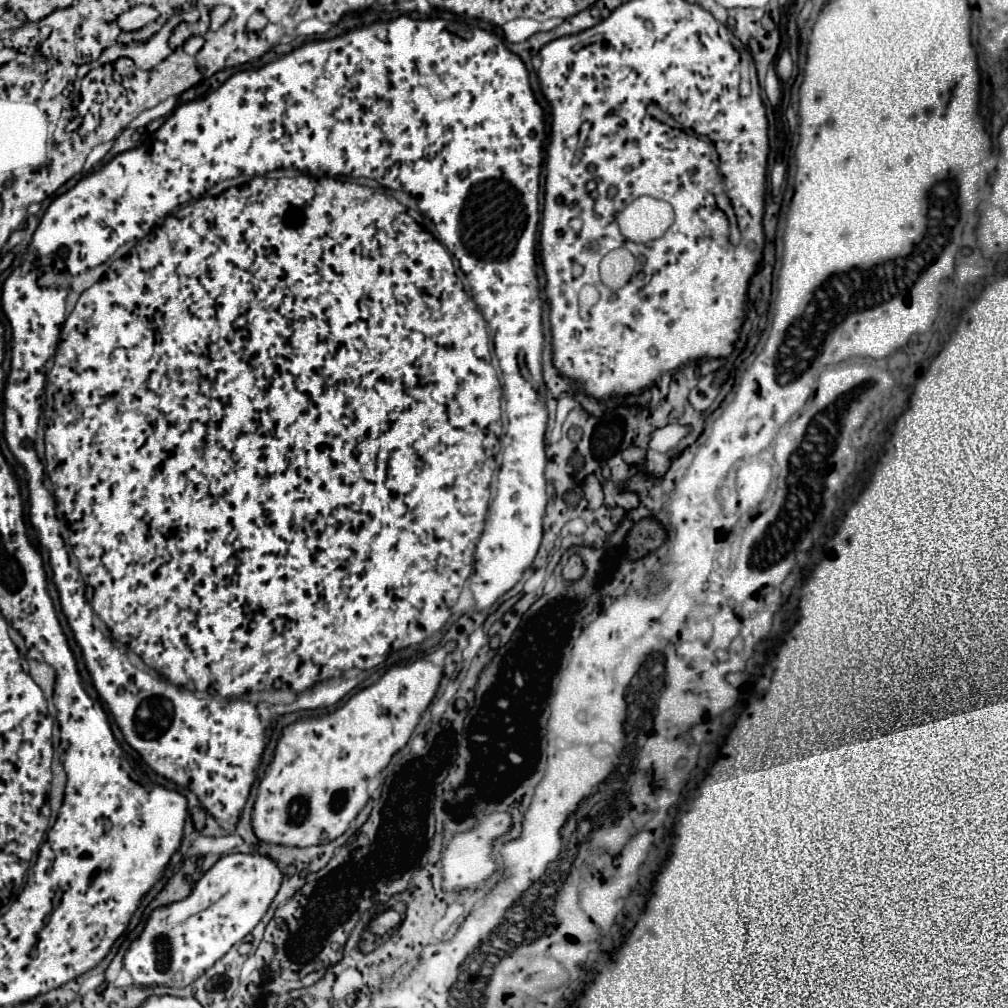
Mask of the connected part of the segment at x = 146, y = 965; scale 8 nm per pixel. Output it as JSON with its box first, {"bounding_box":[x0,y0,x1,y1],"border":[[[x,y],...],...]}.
{"bounding_box":[125,854,281,988],"border":[[[227,854],[223,856],[201,880],[195,884],[191,896],[181,902],[173,902],[169,906],[157,908],[145,928],[143,934],[131,944],[125,954],[125,968],[133,976],[135,986],[169,986],[169,988],[185,988],[203,976],[217,960],[221,960],[237,942],[241,942],[265,916],[269,904],[273,902],[279,886],[281,886],[281,870],[277,864],[265,856],[257,854]]]}

